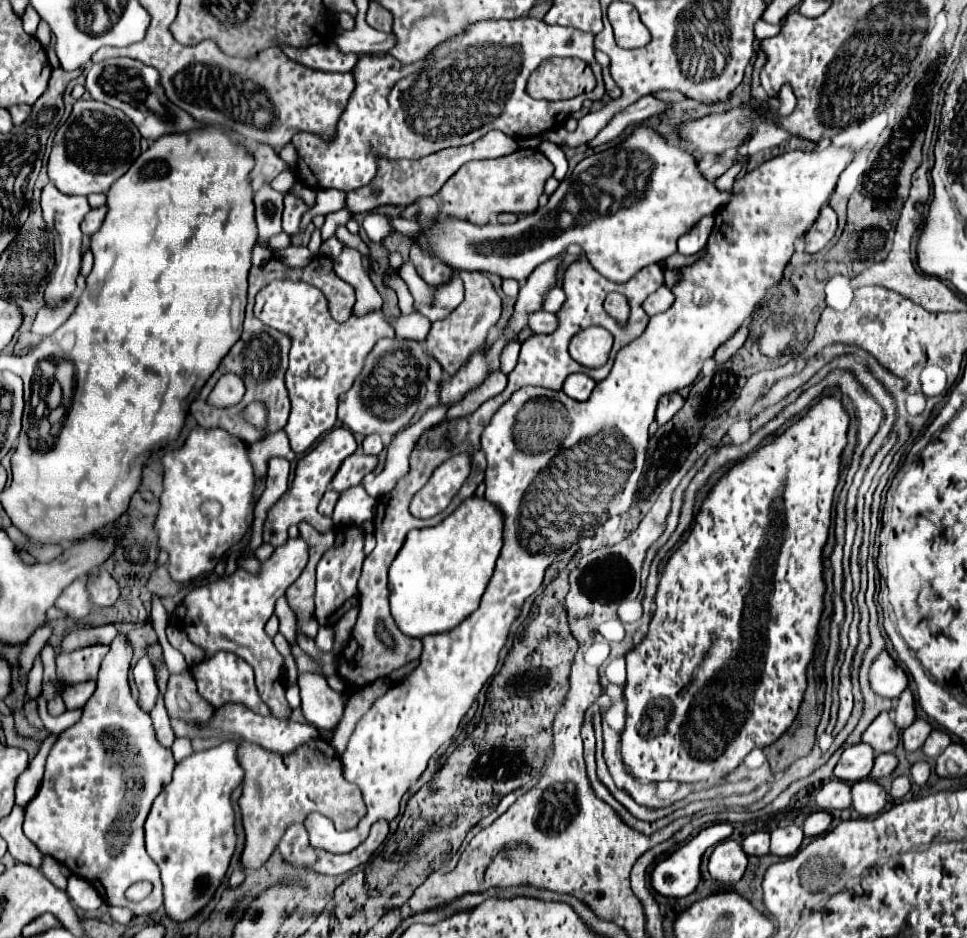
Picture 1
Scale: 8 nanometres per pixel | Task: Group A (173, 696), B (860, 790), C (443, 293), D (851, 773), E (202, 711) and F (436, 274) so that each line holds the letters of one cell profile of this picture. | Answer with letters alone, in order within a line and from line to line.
A E
B
C
D
F

